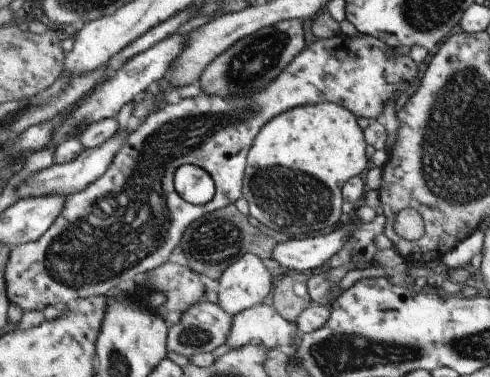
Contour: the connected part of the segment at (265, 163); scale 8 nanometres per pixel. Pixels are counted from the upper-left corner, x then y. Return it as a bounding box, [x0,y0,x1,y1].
[243,102,369,238]

